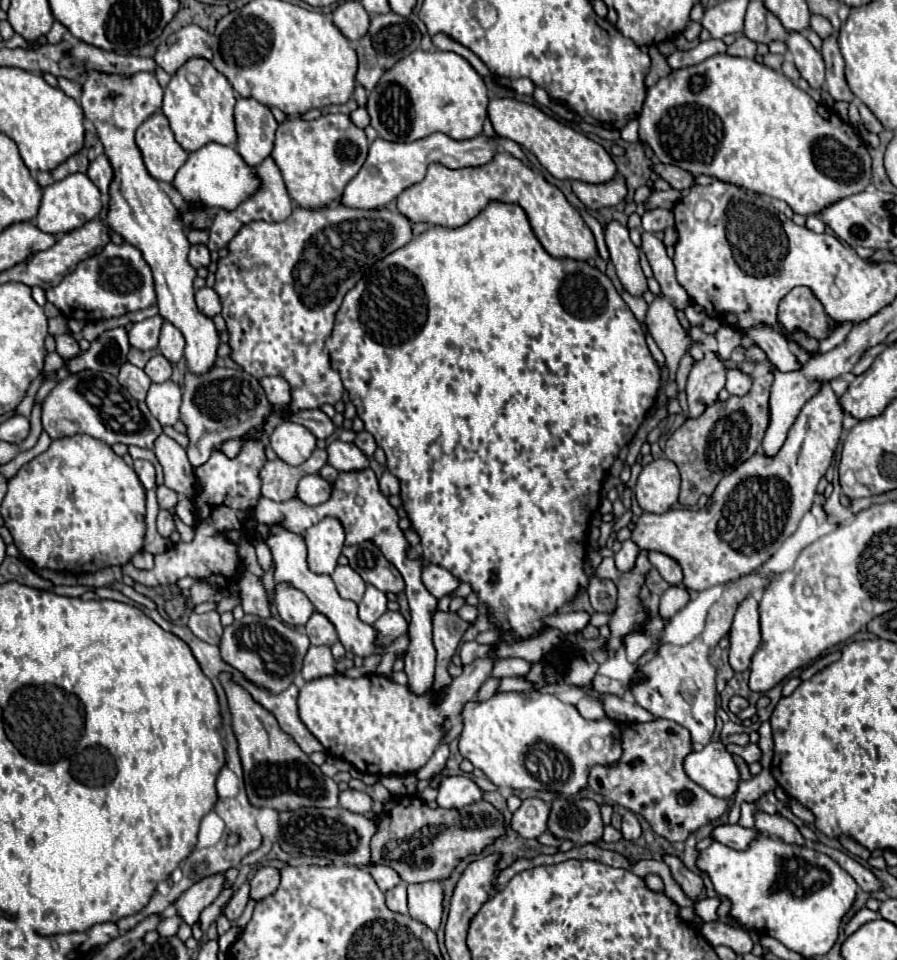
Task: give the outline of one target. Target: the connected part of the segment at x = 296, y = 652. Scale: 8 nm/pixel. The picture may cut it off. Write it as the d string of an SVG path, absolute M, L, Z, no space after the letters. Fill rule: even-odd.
M254 616L254 624L226 626L220 640L222 658L230 666L238 668L248 680L254 680L254 684L262 684L262 688L270 688L270 692L282 692L282 688L288 688L292 684L294 676L302 668L302 660L308 646L310 646L308 636L302 630L294 626L286 626L282 620L260 618L260 616Z

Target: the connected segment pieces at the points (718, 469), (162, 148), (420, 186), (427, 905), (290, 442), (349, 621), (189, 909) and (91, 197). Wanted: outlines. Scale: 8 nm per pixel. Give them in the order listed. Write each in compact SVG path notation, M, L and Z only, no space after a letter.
M766 372L764 376L754 378L752 390L746 396L730 396L726 402L714 402L706 408L700 418L688 418L666 442L664 454L672 460L682 476L682 490L680 490L680 504L694 506L702 494L710 496L716 484L728 476L738 464L746 462L760 446L764 432L770 422L770 384L774 376Z
M154 112L138 126L136 144L148 172L164 182L174 180L174 172L178 172L188 156L188 152L174 140L168 118L162 112Z
M496 152L488 164L466 166L466 168L446 168L444 164L430 164L424 180L412 184L398 196L398 210L410 222L428 222L446 228L458 228L472 220L480 210L486 208L490 200L512 202L526 210L532 230L544 250L556 258L576 258L588 260L596 256L596 242L590 228L584 224L580 212L566 200L566 196L550 184L540 172L528 168L522 160L506 152Z
M438 880L408 884L408 914L430 930L438 930L442 920L442 886Z
M282 422L270 436L270 446L286 464L298 466L310 458L316 448L316 438L296 422Z
M270 526L270 530L272 530L272 536L266 538L266 544L270 546L270 552L272 552L272 558L274 558L272 562L274 562L274 568L276 568L276 574L274 574L276 582L288 582L294 588L302 590L308 596L308 600L314 604L314 608L320 610L324 616L328 616L330 622L336 626L338 638L348 652L352 652L354 656L360 656L360 658L368 658L372 654L384 656L384 646L378 644L376 628L370 626L370 624L364 624L358 618L356 604L352 600L340 598L340 594L336 592L336 586L334 586L330 576L310 572L310 568L306 564L306 544L304 544L302 536L292 534L292 532L288 532L284 528L278 528L278 526Z
M218 872L218 874L206 876L200 882L192 884L176 902L178 914L184 918L184 922L188 922L192 926L198 920L198 916L202 914L202 910L218 898L218 894L224 888L224 882L226 882L226 874Z
M76 172L76 174L66 176L64 180L58 180L58 182L44 188L42 204L40 204L40 210L36 216L36 226L42 232L58 236L58 234L72 232L72 230L80 228L82 224L94 220L100 214L100 210L102 210L100 190L94 186L94 182L86 174Z

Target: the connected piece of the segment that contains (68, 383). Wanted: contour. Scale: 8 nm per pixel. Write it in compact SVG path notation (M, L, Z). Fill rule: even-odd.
M80 370L76 374L68 374L52 388L52 392L42 402L42 426L50 438L88 434L110 446L122 442L140 448L152 448L154 440L162 432L158 420L150 416L146 404L134 400L130 392L124 386L120 386L116 376L108 372L92 372L92 370ZM128 420L136 422L138 430L128 432Z

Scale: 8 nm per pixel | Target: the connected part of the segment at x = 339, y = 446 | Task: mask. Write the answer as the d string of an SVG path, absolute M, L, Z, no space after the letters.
M334 440L326 446L328 464L334 466L340 472L352 472L368 468L368 458L362 450L356 448L356 444L346 444L342 440Z

